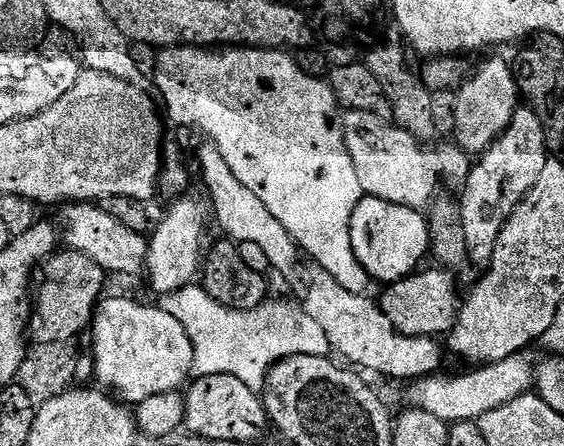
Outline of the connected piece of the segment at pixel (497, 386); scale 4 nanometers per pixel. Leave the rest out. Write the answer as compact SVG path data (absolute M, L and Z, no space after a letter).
M529 355L509 356L495 364L475 367L475 372L467 376L442 376L435 374L425 377L413 385L410 396L413 403L423 412L447 422L482 419L484 414L512 402L518 396L525 396L531 391L536 380L536 368L530 365Z

